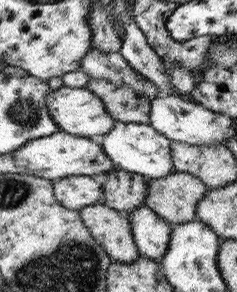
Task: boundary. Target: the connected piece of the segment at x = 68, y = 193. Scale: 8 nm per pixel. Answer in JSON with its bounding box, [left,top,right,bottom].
[54,175,104,211]

